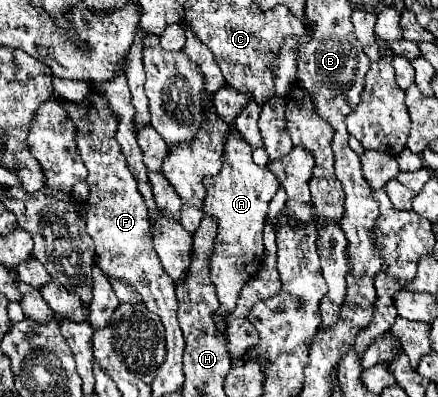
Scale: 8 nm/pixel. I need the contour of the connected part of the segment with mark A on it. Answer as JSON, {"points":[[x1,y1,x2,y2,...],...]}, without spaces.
{"points":[[232,133,230,143,226,143,226,159,222,171,216,177,206,177,202,181,206,187,204,213,208,213,218,225,214,249,210,253,210,277,220,303,218,311,214,313,214,323,220,333,226,333,226,315,234,311,242,285,254,277,264,263,262,231,266,227,268,203,280,185,266,167,258,167,252,161,252,149,246,147,246,143,238,143]]}

